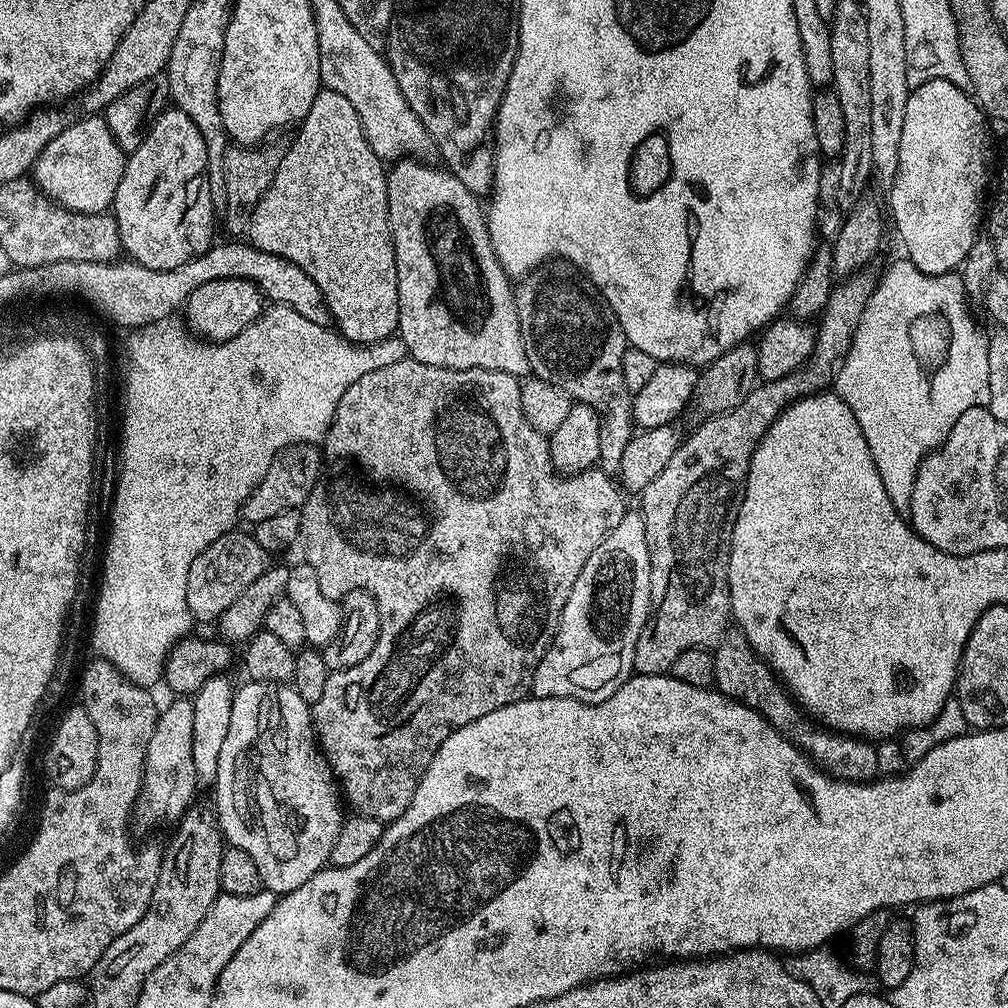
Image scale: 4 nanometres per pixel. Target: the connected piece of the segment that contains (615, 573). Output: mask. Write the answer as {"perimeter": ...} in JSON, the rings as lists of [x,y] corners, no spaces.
{"perimeter":[[[625,511],[623,518],[605,536],[604,541],[590,554],[570,598],[560,615],[560,625],[556,628],[556,639],[538,662],[532,675],[533,696],[563,696],[565,700],[581,700],[584,704],[597,704],[614,690],[618,690],[629,676],[633,675],[634,650],[638,638],[648,621],[650,602],[650,550],[646,546],[646,526],[639,511]]]}

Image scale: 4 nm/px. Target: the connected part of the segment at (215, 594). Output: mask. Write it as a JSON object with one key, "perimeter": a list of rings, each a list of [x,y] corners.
{"perimeter":[[[240,531],[227,532],[222,538],[218,538],[218,542],[210,545],[201,556],[194,558],[186,590],[193,621],[215,621],[226,610],[226,606],[230,606],[230,602],[234,602],[234,598],[238,598],[238,594],[242,594],[242,590],[246,590],[246,586],[254,582],[254,578],[258,578],[258,574],[269,568],[270,559],[268,560],[267,554],[264,553],[267,552],[265,545],[261,544],[255,535],[248,533],[247,536]]]}

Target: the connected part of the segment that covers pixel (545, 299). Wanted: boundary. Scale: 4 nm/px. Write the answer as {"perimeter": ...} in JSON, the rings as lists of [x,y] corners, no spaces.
{"perimeter":[[[545,262],[533,267],[529,272],[532,273],[528,277],[525,275],[519,281],[521,284],[515,285],[514,291],[516,313],[531,375],[552,384],[559,392],[565,392],[569,400],[588,404],[595,408],[597,413],[604,414],[611,406],[612,399],[624,388],[622,358],[626,341],[618,318],[607,300],[596,291],[591,280],[581,275],[573,265],[567,262]]]}

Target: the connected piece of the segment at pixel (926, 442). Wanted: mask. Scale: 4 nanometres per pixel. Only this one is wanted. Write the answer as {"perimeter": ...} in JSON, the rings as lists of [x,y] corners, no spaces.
{"perimeter":[[[907,258],[901,260],[900,268],[890,269],[873,287],[872,297],[868,300],[866,310],[858,322],[858,330],[854,334],[850,350],[840,361],[839,369],[834,377],[834,391],[836,395],[844,399],[846,406],[850,406],[854,418],[858,418],[858,426],[866,438],[866,446],[870,446],[874,466],[878,466],[878,474],[882,474],[882,486],[886,486],[886,494],[890,494],[890,502],[894,502],[896,508],[904,510],[910,502],[916,469],[919,468],[921,460],[941,443],[942,438],[947,436],[949,428],[959,416],[964,416],[972,408],[987,405],[990,398],[990,358],[988,357],[988,336],[980,333],[979,326],[968,317],[970,297],[964,291],[963,275],[950,271],[942,273],[941,276],[931,276],[918,270],[918,266],[914,266],[911,260]]]}

